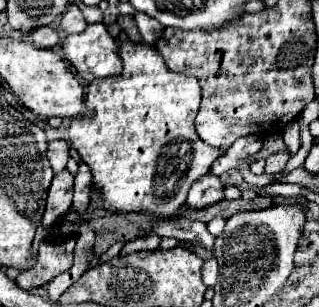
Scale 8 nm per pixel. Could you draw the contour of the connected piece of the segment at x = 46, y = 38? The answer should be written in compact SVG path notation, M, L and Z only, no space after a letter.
M38 27L30 33L30 39L36 47L56 47L60 43L60 37L54 27Z

